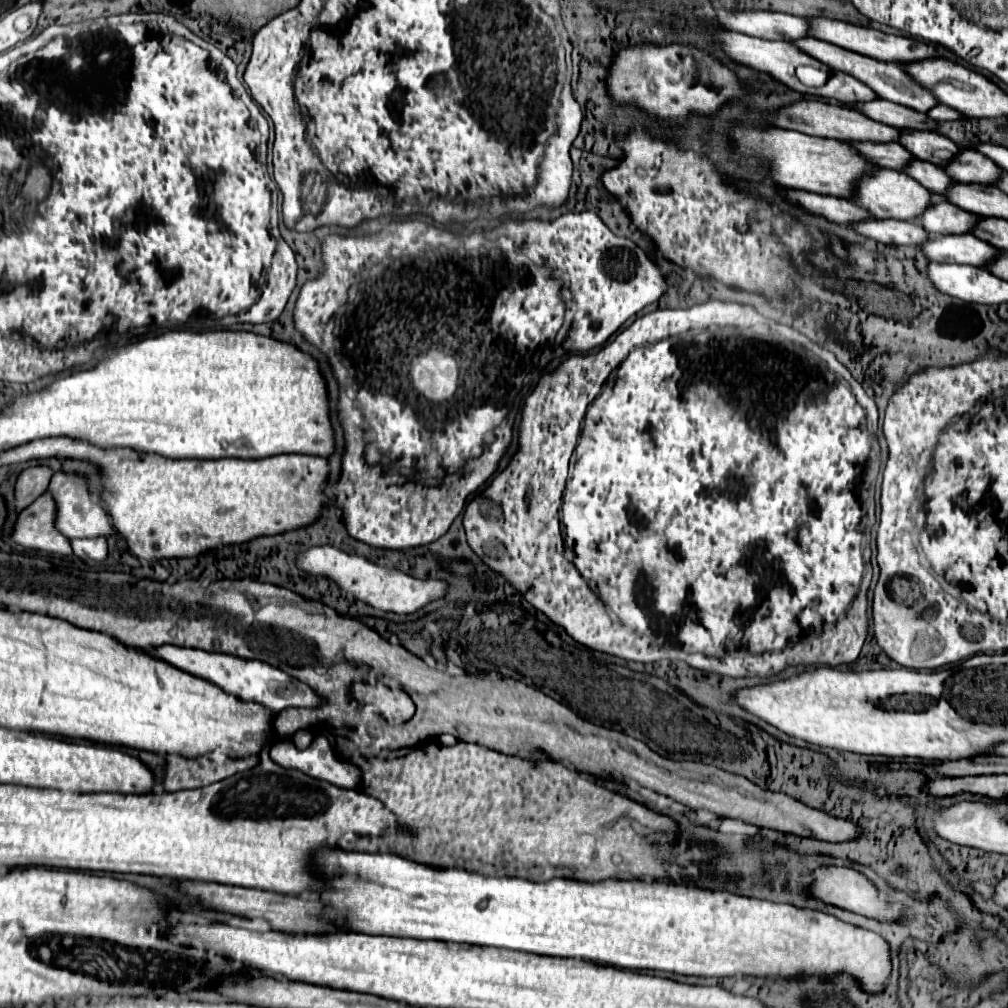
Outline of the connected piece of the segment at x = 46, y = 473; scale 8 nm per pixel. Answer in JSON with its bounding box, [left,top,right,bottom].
[16,466,52,510]

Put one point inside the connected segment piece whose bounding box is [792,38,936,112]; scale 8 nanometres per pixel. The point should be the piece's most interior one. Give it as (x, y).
(885, 79)

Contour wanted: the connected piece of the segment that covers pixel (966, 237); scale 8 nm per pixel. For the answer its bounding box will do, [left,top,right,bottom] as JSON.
[920,234,998,266]

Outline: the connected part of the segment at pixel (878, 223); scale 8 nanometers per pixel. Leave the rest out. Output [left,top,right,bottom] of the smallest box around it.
[848,218,928,246]

